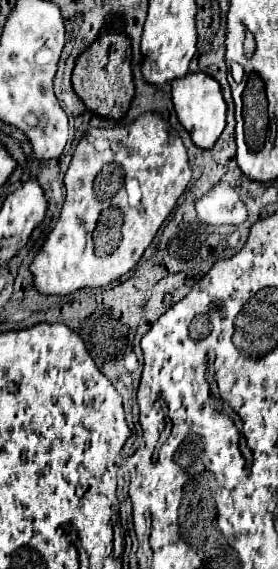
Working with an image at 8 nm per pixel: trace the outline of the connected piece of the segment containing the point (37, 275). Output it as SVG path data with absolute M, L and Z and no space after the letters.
M145 113L129 125L85 131L65 173L67 197L61 217L31 263L35 285L103 287L131 271L189 181L187 149L177 131L157 113Z

